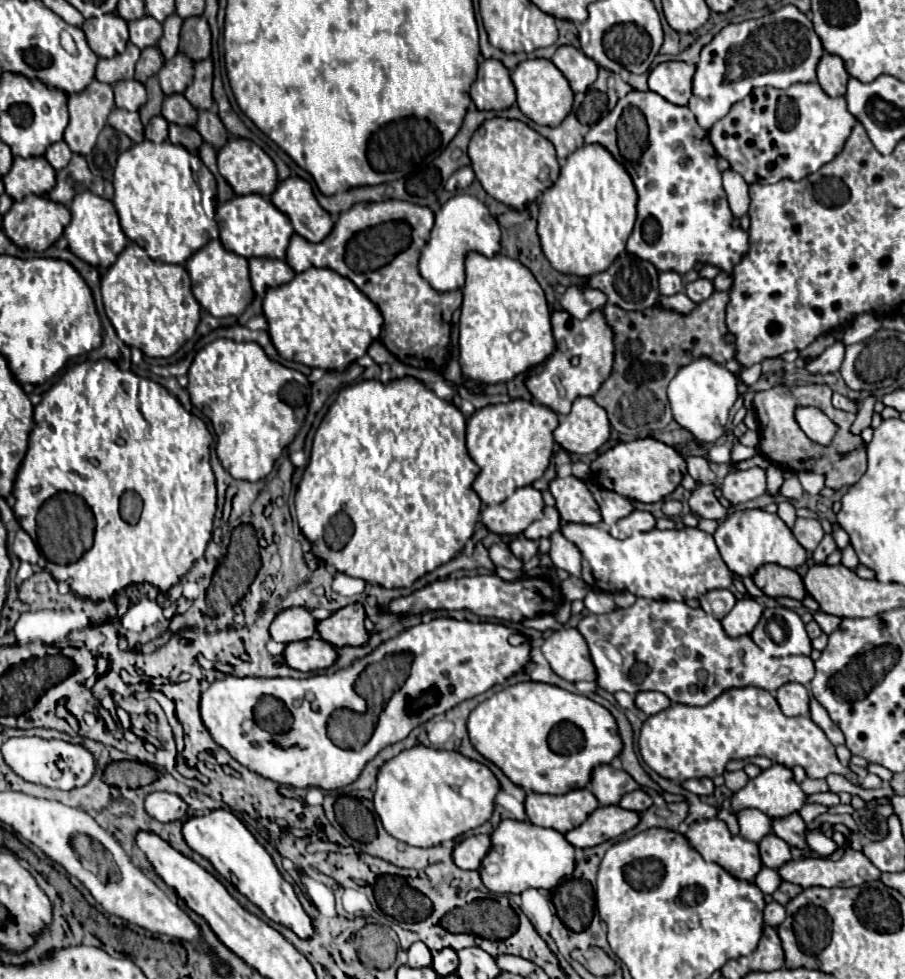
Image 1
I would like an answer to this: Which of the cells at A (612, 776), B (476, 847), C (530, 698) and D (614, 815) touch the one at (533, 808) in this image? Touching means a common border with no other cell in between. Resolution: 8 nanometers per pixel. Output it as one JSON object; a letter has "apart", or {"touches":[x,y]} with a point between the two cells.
{"A":{"touches":[594,795]},"B":"apart","C":{"touches":[556,794]},"D":{"touches":[583,821]}}

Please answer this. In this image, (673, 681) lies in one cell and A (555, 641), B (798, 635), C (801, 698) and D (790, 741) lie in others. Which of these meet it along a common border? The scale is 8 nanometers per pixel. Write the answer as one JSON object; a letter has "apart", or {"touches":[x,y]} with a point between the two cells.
{"A":{"touches":[589,652]},"B":{"touches":[774,656]},"C":{"touches":[789,683]},"D":{"touches":[722,693]}}

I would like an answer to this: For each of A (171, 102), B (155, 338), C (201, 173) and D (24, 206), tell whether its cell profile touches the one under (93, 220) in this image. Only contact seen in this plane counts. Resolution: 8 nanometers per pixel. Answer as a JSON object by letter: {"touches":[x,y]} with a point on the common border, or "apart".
{"A":"apart","B":{"touches":[116,258]},"C":{"touches":[119,221]},"D":{"touches":[69,223]}}

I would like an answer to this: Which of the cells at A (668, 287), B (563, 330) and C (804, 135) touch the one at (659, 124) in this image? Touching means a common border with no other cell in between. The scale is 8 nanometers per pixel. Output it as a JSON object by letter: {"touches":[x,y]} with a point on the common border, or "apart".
{"A":{"touches":[673,271]},"B":"apart","C":{"touches":[712,144]}}

